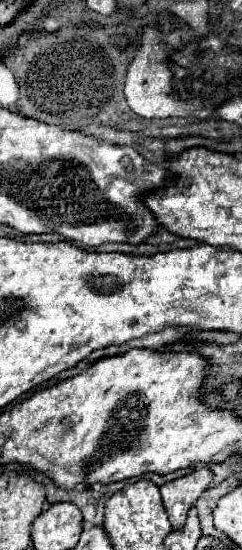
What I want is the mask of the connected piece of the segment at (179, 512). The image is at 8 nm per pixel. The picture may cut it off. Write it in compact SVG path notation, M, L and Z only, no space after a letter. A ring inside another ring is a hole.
M200 468L188 476L182 476L178 480L172 480L160 486L160 494L164 500L164 508L168 512L172 530L182 530L188 510L196 504L198 496L202 496L202 492L210 488L210 482L212 482L212 472L208 468Z

